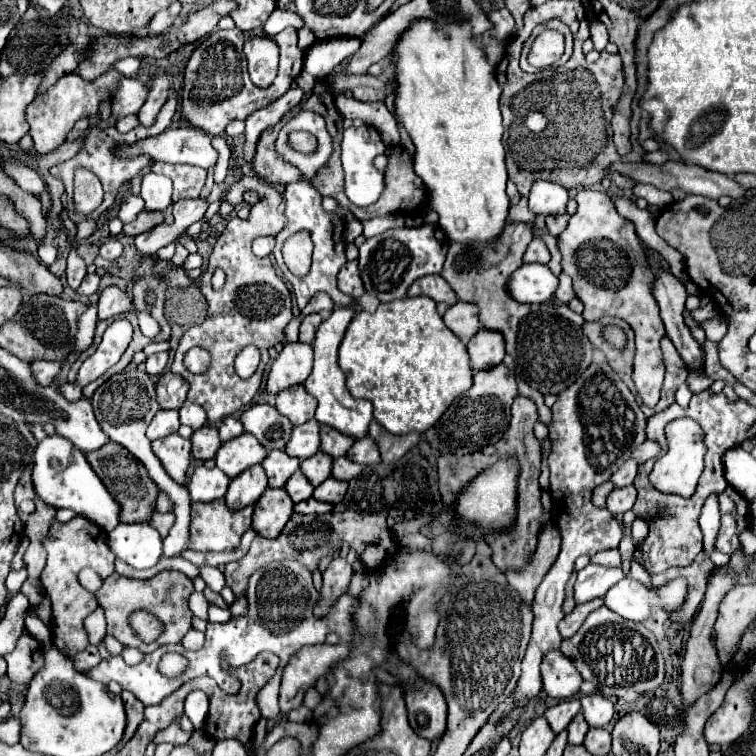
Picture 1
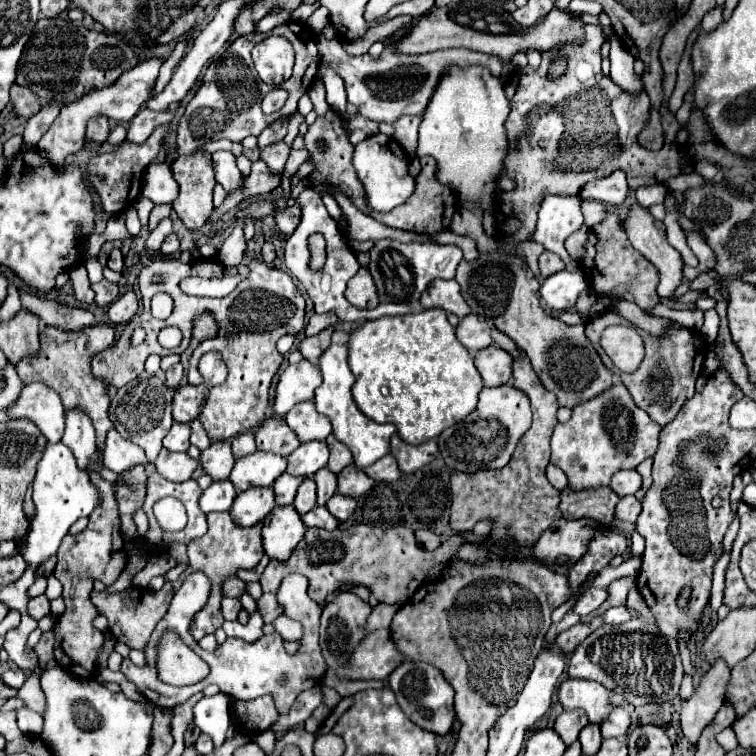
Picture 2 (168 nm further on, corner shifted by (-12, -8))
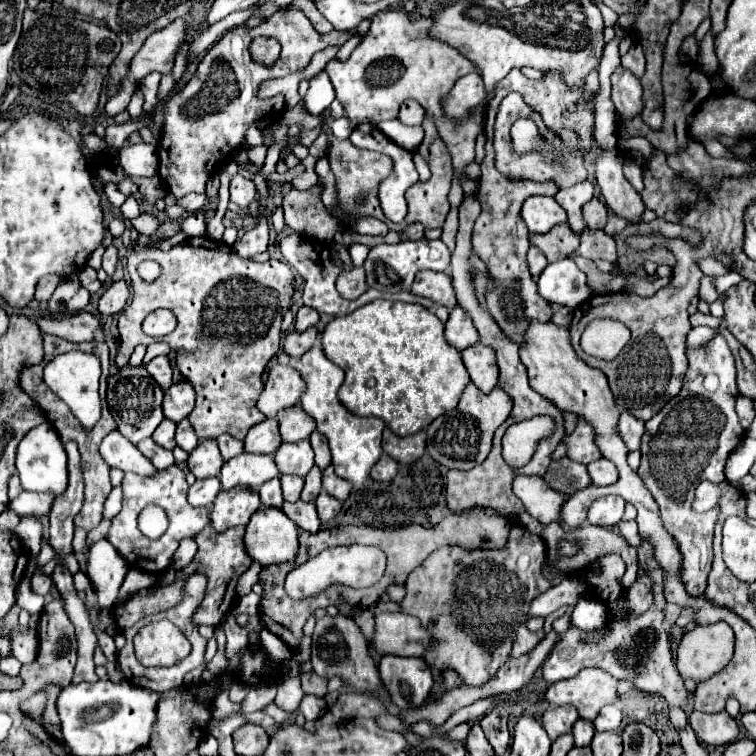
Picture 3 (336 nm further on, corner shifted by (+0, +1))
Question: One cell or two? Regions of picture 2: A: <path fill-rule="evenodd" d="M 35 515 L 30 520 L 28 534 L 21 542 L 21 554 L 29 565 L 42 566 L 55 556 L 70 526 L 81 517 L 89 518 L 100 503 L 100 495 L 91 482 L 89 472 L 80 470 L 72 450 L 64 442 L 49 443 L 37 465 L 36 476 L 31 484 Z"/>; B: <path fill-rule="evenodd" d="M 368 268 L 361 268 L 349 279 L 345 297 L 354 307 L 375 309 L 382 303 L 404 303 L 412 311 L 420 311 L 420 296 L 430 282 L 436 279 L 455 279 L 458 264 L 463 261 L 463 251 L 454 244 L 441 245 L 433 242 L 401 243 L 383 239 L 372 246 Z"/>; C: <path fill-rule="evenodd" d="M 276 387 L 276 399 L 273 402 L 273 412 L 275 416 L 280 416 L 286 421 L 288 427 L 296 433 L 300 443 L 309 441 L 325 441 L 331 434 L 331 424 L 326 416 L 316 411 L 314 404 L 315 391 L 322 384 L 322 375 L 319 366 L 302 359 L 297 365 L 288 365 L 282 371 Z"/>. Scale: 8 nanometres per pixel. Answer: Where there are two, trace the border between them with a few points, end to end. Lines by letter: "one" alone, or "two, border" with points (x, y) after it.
A: one
B: two, border (368, 268), (375, 284), (379, 301)
C: two, border (313, 400), (297, 402), (282, 417)

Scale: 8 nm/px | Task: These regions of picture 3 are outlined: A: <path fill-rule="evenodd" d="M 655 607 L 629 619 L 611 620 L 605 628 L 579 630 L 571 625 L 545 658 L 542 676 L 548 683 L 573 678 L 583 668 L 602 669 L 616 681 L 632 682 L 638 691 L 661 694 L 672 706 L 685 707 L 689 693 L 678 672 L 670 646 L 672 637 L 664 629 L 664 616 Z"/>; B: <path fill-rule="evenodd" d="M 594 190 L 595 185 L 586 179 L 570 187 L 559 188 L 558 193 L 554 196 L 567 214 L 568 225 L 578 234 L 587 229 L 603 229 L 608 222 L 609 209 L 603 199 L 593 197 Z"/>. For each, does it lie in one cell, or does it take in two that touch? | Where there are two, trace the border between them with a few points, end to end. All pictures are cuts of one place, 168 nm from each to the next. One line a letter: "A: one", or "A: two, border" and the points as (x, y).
A: one
B: two, border (593, 197), (581, 208), (583, 219), (589, 228)

